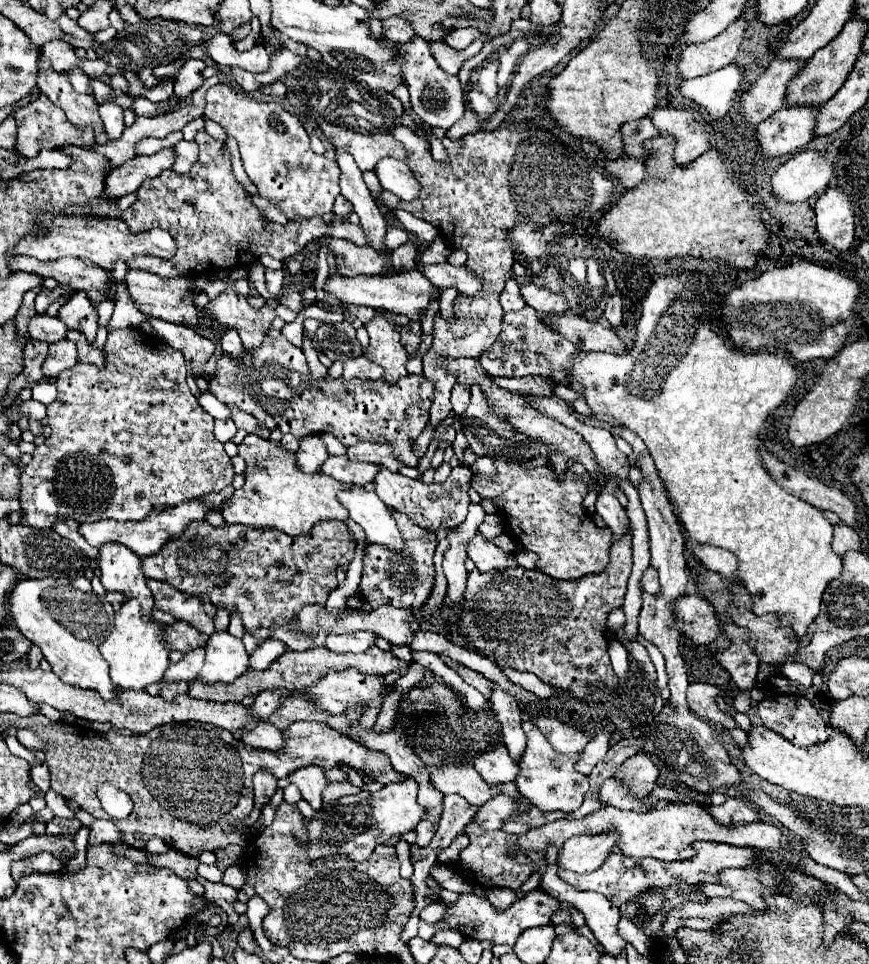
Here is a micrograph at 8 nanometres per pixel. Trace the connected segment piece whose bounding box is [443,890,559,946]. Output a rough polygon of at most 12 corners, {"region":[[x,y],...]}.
{"region":[[533,890],[497,910],[461,894],[443,918],[465,938],[515,946],[551,922],[559,902]]}

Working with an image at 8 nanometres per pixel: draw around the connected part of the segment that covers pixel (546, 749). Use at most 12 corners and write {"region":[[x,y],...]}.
{"region":[[531,718],[515,786],[541,810],[573,812],[589,792],[579,754],[557,754]]}

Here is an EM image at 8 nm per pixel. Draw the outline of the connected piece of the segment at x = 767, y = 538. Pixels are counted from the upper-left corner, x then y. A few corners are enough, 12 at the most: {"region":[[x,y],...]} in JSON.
{"region":[[657,280],[633,348],[581,352],[689,536],[805,636],[841,576],[823,510],[761,462],[799,372]]}

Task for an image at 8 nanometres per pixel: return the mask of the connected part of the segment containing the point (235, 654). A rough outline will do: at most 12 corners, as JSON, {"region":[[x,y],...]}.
{"region":[[213,634],[197,680],[233,682],[249,670],[241,638]]}

